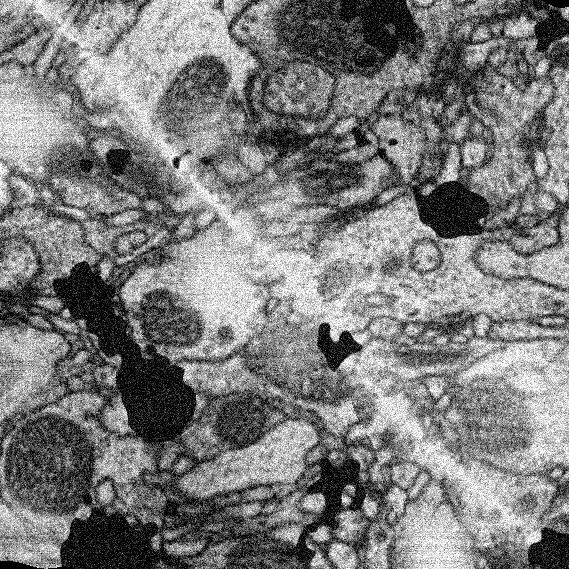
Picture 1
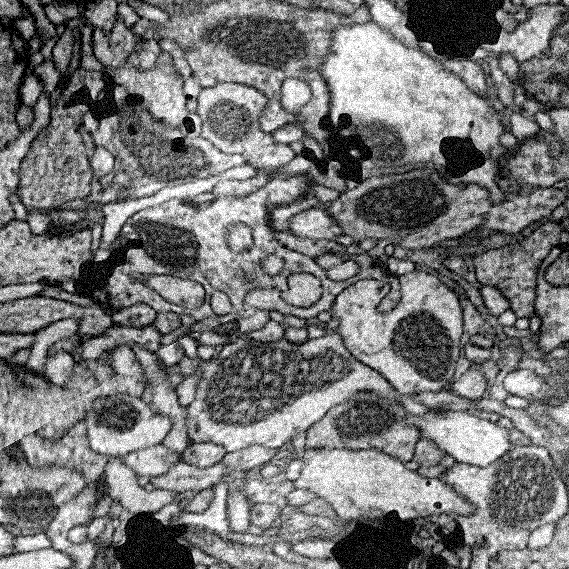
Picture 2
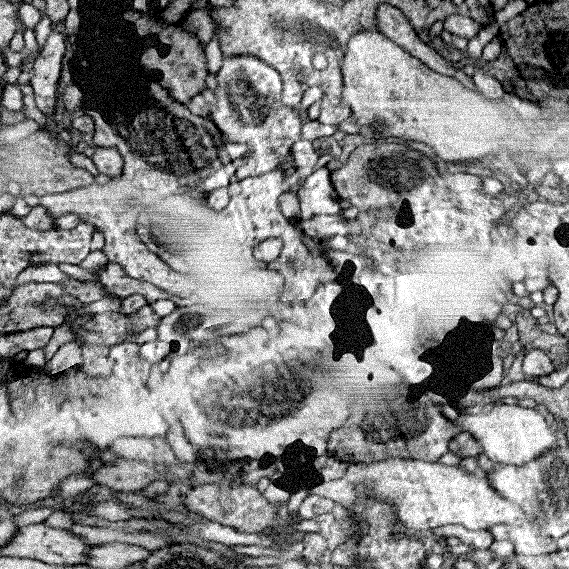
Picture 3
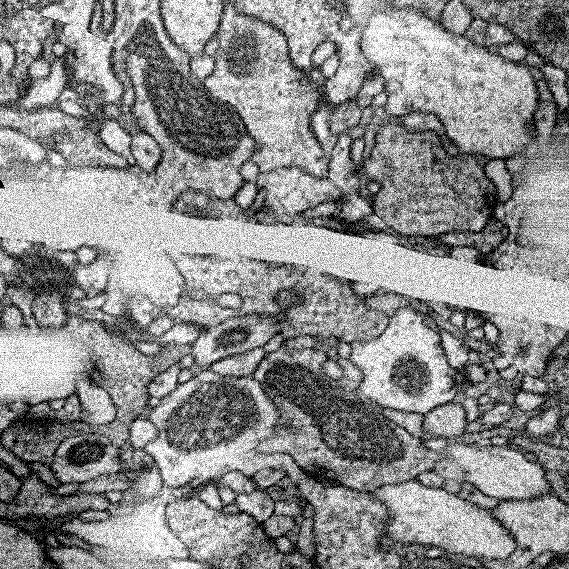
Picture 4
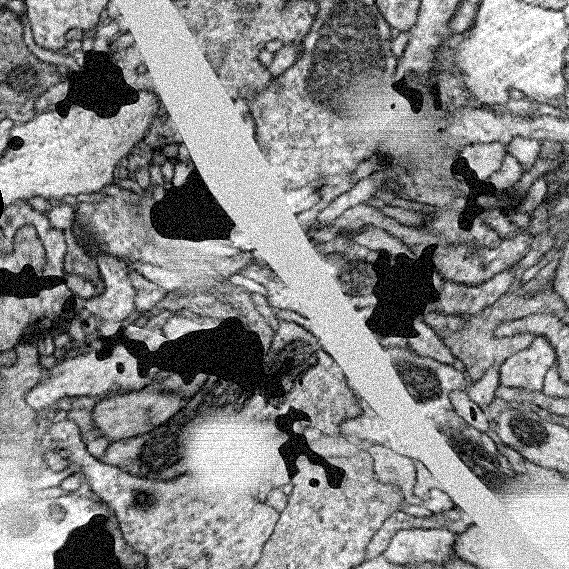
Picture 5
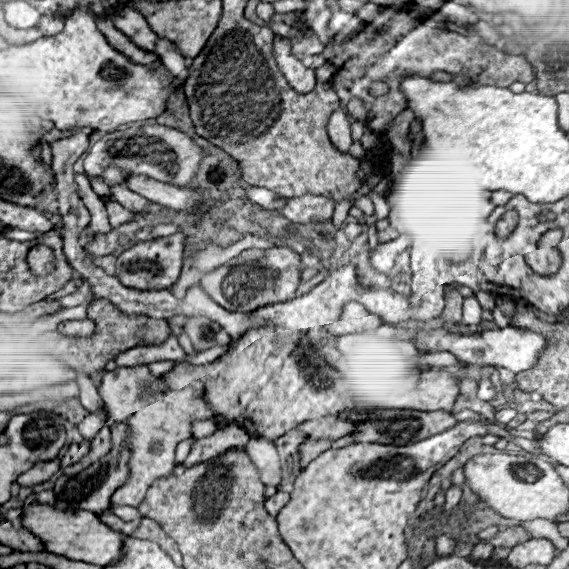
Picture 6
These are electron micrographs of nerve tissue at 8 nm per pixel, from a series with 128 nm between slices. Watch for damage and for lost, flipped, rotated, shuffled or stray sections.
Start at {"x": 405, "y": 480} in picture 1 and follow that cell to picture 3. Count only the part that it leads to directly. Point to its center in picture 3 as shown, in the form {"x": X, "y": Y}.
{"x": 152, "y": 452}

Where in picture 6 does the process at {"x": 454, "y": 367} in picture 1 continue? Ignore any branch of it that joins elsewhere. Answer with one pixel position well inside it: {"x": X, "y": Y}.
{"x": 259, "y": 277}

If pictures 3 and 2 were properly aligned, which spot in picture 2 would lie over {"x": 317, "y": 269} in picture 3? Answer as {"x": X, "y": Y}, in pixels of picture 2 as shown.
{"x": 359, "y": 270}

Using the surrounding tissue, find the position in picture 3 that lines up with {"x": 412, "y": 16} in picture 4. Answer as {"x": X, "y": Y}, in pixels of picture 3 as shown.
{"x": 396, "y": 55}

